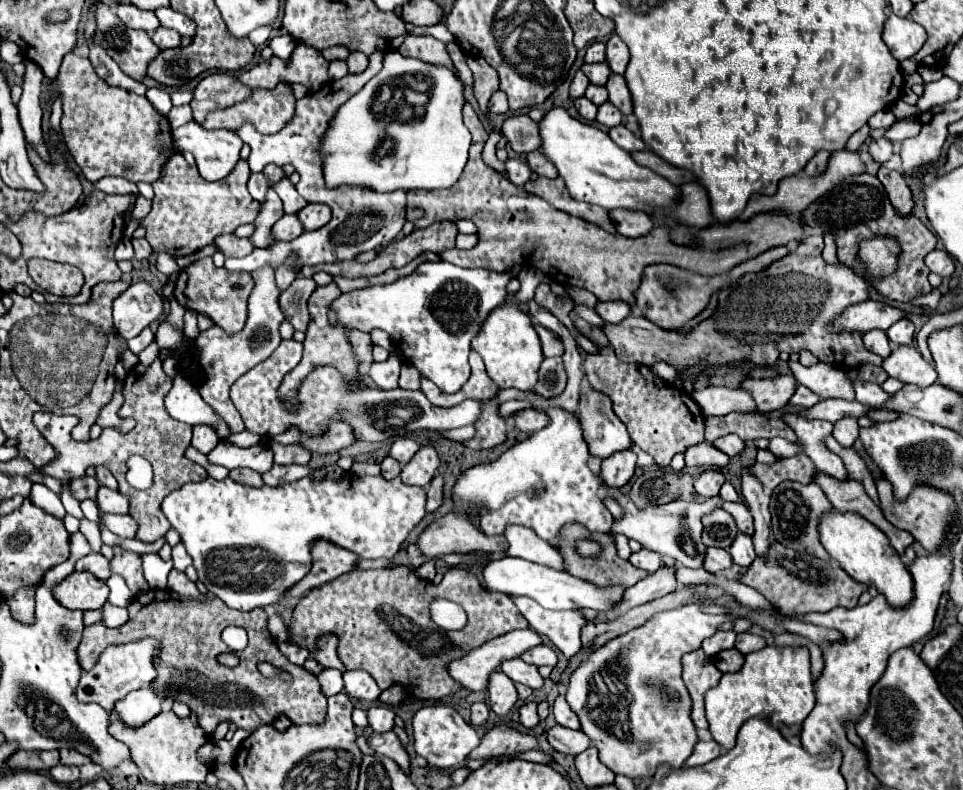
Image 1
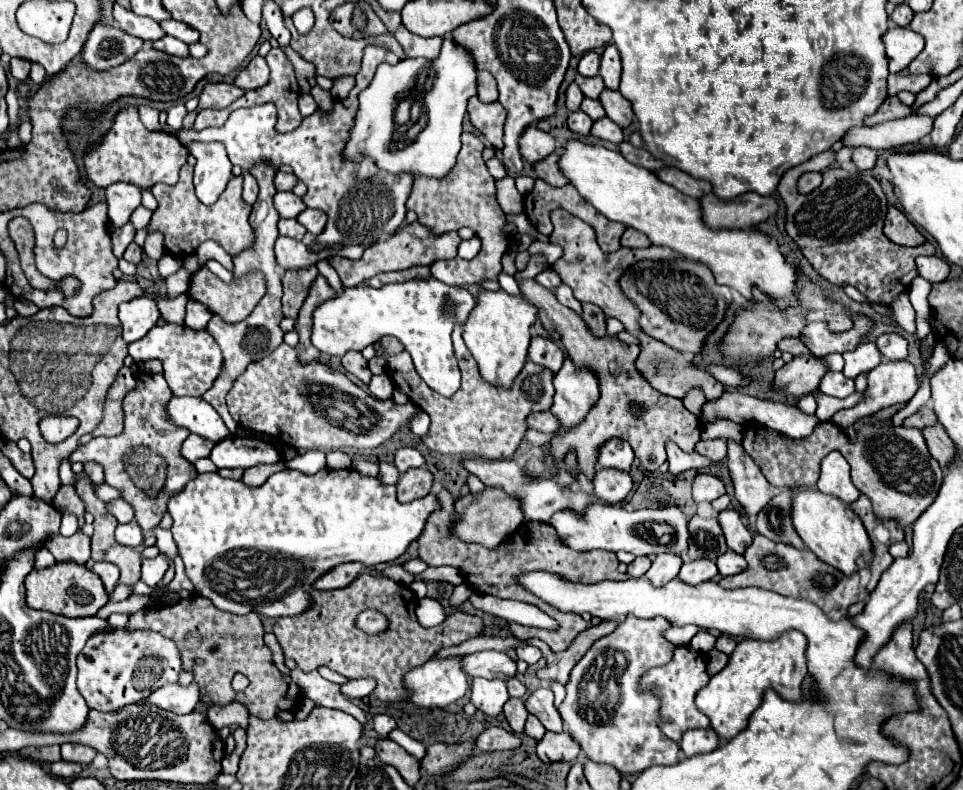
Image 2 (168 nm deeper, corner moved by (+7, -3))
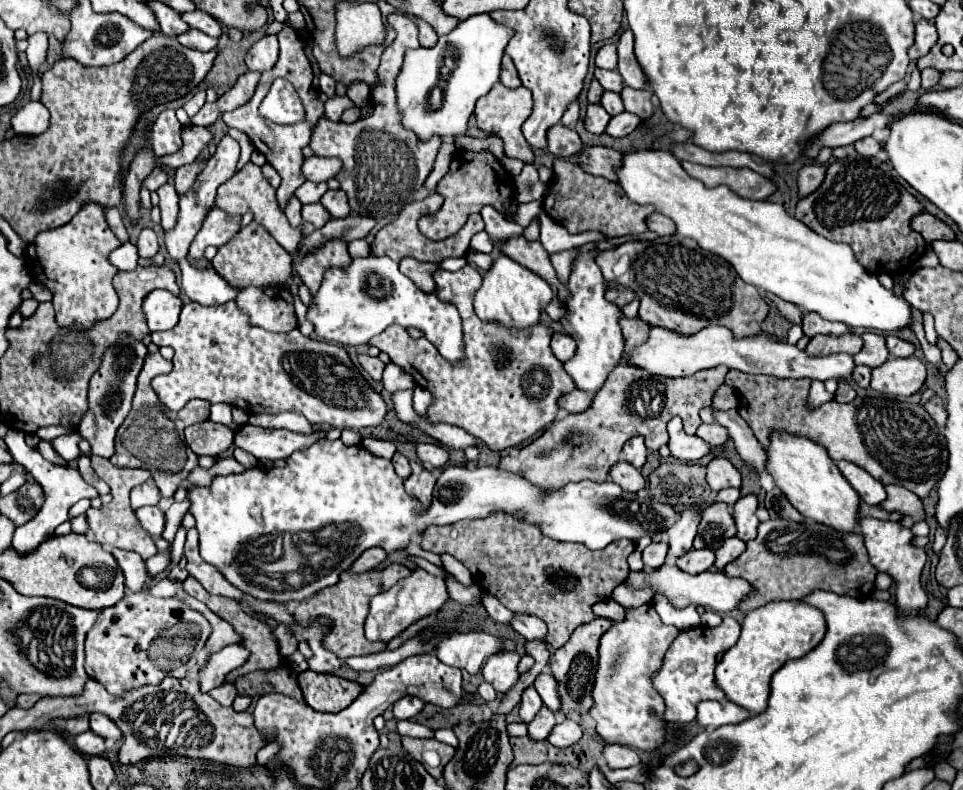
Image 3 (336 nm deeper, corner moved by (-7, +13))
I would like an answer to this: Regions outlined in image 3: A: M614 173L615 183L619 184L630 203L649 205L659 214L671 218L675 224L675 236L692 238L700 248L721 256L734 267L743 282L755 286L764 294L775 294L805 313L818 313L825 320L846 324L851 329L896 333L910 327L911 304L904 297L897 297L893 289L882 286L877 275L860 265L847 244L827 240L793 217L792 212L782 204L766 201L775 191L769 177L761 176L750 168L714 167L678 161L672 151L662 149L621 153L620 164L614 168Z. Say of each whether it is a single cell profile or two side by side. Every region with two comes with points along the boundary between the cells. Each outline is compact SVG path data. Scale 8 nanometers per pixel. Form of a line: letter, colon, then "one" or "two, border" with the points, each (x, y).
A: two, border (680, 161), (689, 175), (706, 186), (723, 184), (746, 199), (765, 200)

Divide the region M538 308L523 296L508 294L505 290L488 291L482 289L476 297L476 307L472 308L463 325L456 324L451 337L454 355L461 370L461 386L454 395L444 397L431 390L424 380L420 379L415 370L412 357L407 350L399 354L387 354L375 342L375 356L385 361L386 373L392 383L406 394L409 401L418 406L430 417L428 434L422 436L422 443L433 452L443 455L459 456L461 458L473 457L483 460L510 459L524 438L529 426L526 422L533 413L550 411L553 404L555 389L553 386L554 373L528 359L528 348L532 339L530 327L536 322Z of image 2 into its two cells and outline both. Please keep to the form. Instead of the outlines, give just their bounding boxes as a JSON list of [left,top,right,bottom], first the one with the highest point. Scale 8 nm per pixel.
[[463,289,538,387],[373,324,555,459]]

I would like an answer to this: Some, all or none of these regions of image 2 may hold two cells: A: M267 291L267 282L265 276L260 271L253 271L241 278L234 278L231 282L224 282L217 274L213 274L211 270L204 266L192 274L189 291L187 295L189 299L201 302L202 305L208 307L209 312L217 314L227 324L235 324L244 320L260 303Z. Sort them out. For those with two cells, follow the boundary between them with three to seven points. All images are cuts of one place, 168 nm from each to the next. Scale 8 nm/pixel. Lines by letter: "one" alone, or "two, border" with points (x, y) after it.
A: one

